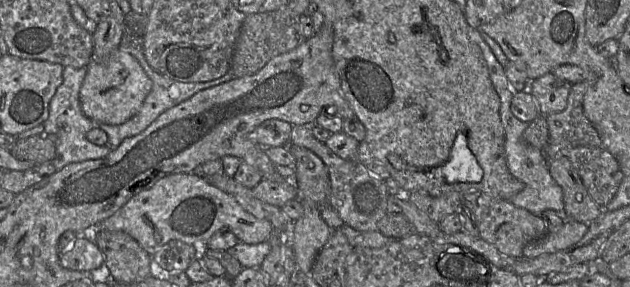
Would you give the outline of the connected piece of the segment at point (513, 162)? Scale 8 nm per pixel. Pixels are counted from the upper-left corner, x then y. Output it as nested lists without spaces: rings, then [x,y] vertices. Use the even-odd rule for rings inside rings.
[[[472,27],[470,29],[470,38],[481,48],[483,52],[484,58],[489,68],[492,83],[501,101],[500,117],[505,130],[505,154],[508,169],[515,178],[524,183],[523,190],[514,195],[510,199],[510,202],[513,205],[524,208],[538,216],[542,216],[543,212],[546,210],[554,210],[558,213],[563,213],[563,190],[551,176],[545,153],[541,153],[543,158],[541,163],[536,165],[530,163],[528,153],[531,152],[531,150],[536,150],[536,148],[526,143],[523,139],[523,132],[526,129],[528,123],[523,122],[515,117],[510,109],[511,100],[517,91],[513,90],[510,86],[510,83],[505,75],[504,67],[495,58],[491,49],[483,40],[480,31],[478,29],[473,29]]]

